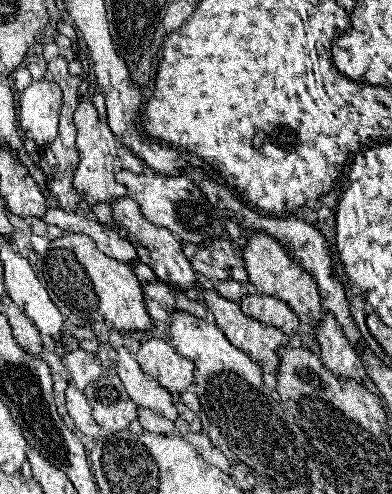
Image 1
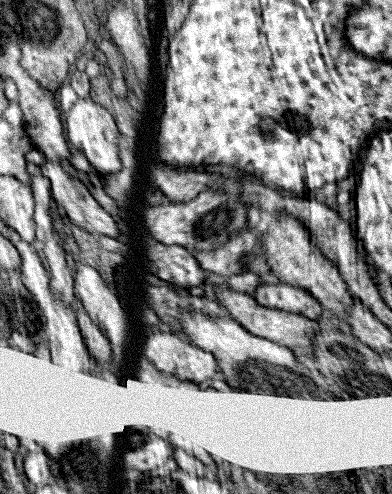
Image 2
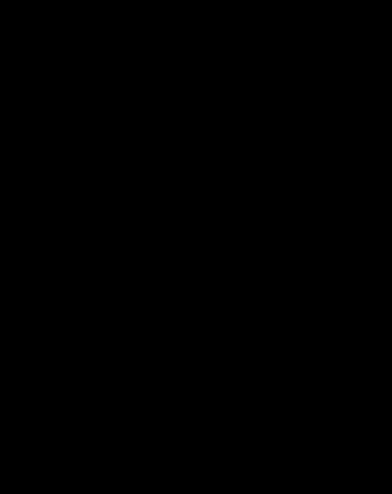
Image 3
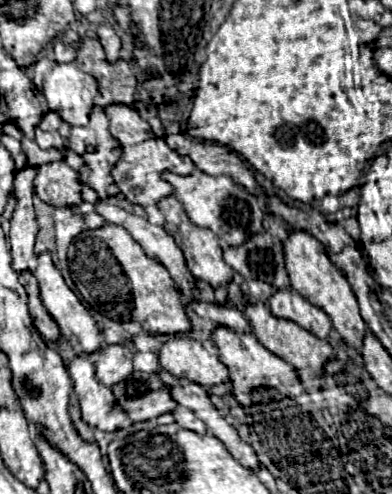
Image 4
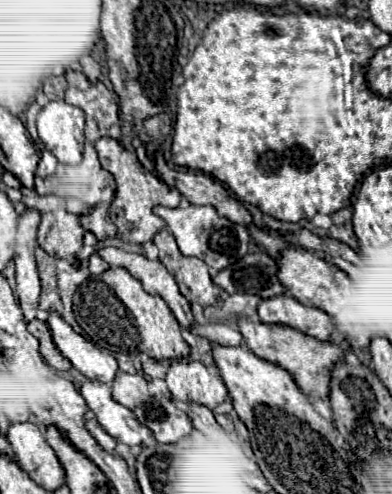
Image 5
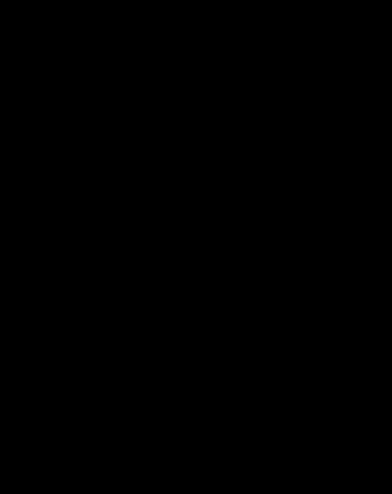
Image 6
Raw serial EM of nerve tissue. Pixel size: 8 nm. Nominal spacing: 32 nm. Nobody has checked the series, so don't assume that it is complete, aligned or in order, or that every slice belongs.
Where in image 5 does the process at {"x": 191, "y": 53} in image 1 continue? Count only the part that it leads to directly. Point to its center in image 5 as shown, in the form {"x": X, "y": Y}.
{"x": 268, "y": 113}

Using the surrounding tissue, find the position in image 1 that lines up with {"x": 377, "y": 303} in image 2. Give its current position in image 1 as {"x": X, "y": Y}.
{"x": 348, "y": 320}

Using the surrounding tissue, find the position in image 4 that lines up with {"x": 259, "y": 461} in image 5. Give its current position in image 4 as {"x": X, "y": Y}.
{"x": 254, "y": 442}

